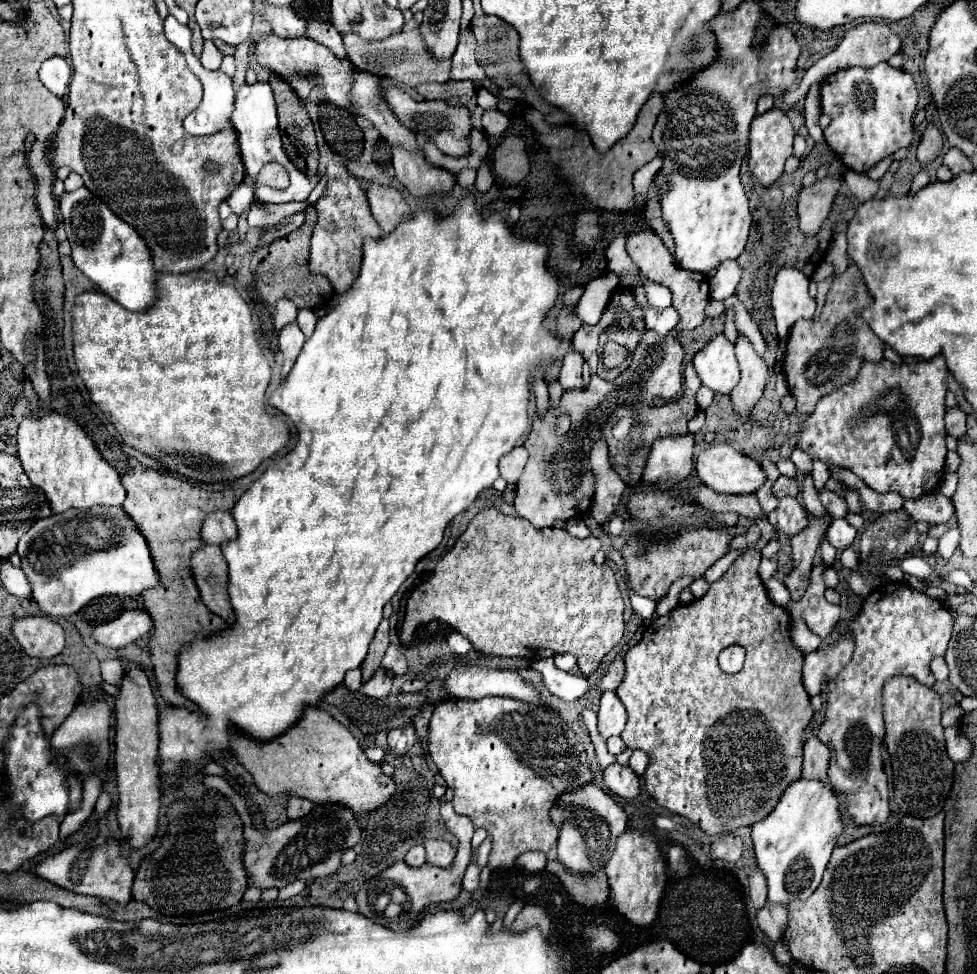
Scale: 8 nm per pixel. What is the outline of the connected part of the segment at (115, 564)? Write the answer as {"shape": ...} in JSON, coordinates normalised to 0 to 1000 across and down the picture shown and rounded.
{"shape":[[[94,522],[90,526],[72,524],[39,534],[18,556],[23,585],[33,602],[33,616],[47,632],[74,632],[92,616],[102,612],[141,612],[162,600],[160,583],[151,567],[151,559],[135,532],[125,522]]]}

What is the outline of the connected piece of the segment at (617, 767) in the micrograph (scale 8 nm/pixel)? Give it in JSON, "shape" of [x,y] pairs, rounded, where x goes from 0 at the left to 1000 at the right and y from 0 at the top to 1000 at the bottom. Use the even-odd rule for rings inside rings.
{"shape":[[[633,782],[624,784],[618,791],[618,805],[626,815],[631,815],[635,819],[641,819],[641,821],[651,819],[657,811],[655,797],[645,786],[637,786]]]}

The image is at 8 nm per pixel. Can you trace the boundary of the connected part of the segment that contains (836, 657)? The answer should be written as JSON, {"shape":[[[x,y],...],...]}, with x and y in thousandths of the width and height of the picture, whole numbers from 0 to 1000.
{"shape":[[[866,651],[854,663],[829,669],[823,676],[823,706],[825,706],[825,710],[829,715],[839,713],[845,698],[852,696],[862,684],[866,684],[866,680],[872,674],[872,667],[874,667],[874,659]]]}

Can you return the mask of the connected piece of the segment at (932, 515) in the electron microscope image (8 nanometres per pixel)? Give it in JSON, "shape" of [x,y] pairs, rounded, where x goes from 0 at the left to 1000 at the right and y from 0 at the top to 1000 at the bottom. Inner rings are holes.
{"shape":[[[960,505],[946,509],[946,513],[929,513],[929,515],[925,515],[925,526],[933,534],[948,536],[952,540],[968,538],[976,530],[976,522],[974,522],[972,511],[962,509]]]}

